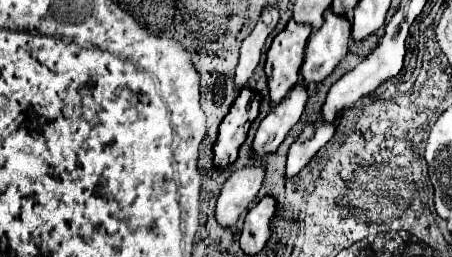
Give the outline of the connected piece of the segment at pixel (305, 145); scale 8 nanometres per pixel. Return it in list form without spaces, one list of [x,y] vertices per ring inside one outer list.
[[[336,117],[332,123],[322,121],[322,119],[316,119],[310,125],[304,127],[304,131],[300,133],[300,137],[290,145],[286,177],[296,175],[302,167],[308,165],[308,161],[316,155],[316,151],[320,147],[324,147],[332,139],[338,121],[340,121],[340,117]]]

